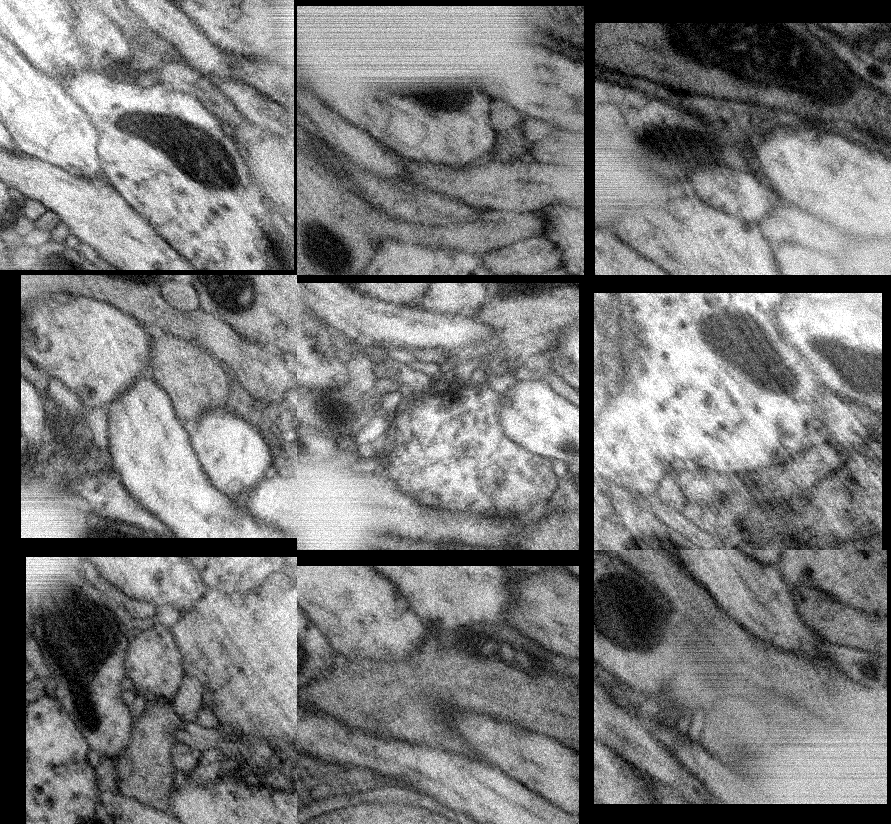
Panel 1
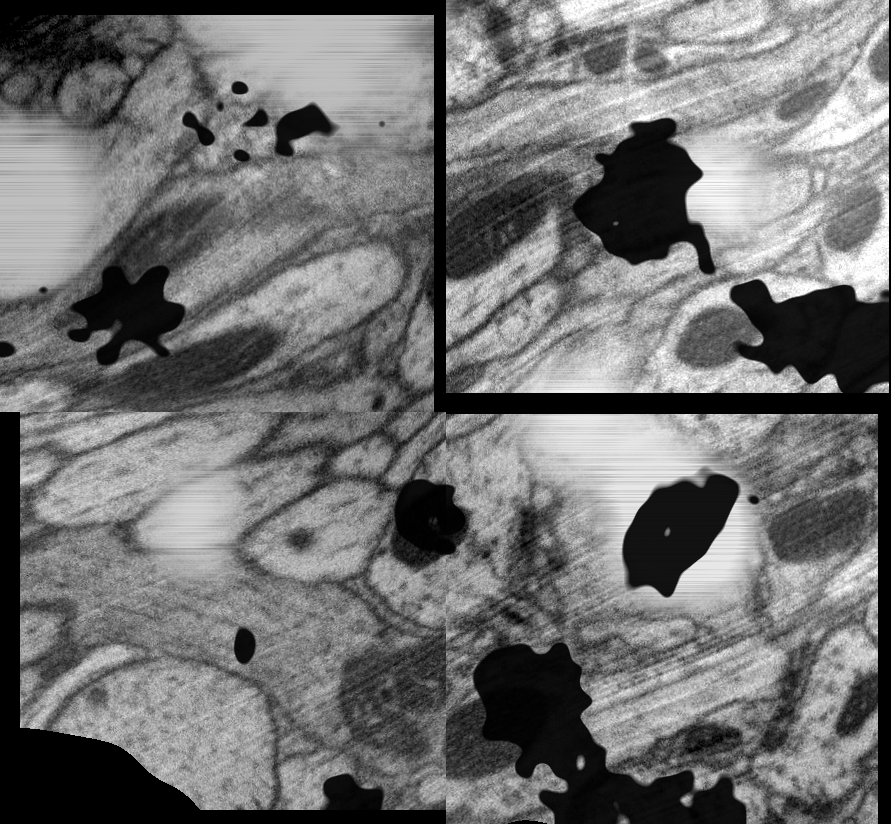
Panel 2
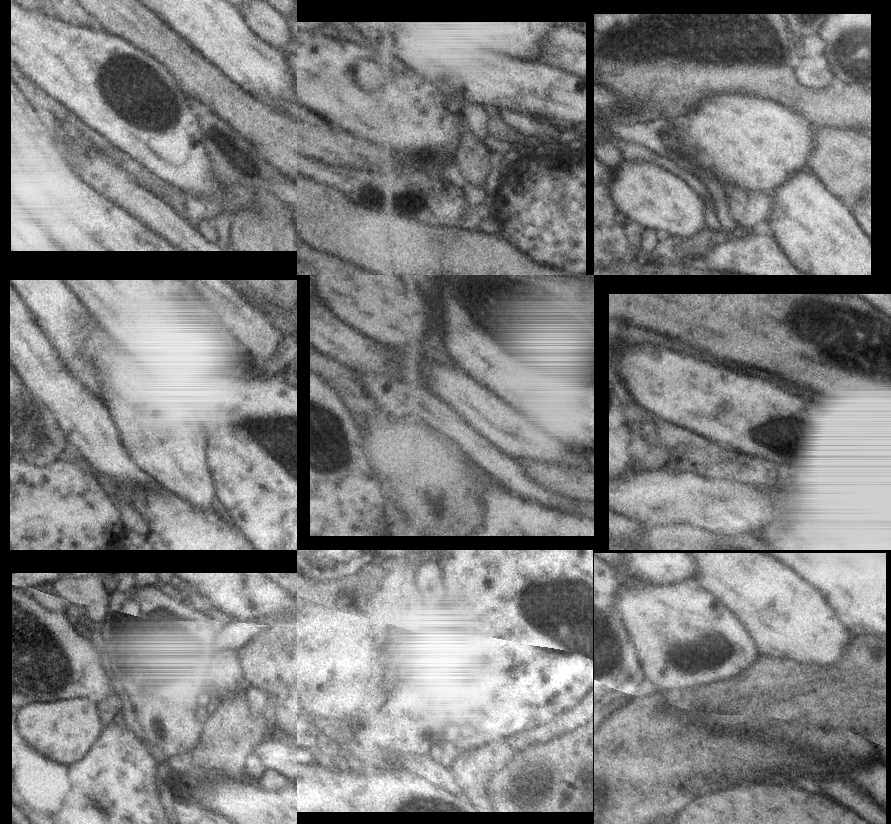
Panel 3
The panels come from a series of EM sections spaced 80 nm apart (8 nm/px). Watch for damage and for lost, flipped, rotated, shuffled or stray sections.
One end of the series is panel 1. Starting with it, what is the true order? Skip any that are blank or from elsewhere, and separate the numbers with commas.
1, 3, 2

